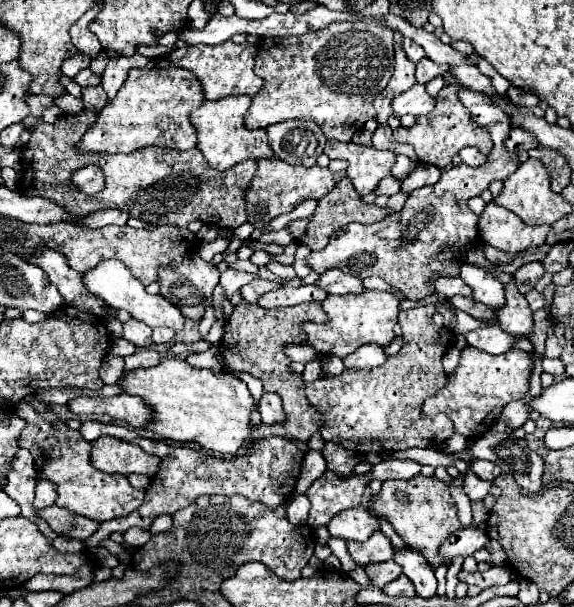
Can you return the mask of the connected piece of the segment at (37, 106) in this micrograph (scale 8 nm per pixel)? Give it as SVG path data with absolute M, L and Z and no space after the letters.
M27 95L25 101L27 101L27 105L31 107L31 115L33 115L33 117L41 117L47 107L55 105L53 99L47 97L47 95Z

